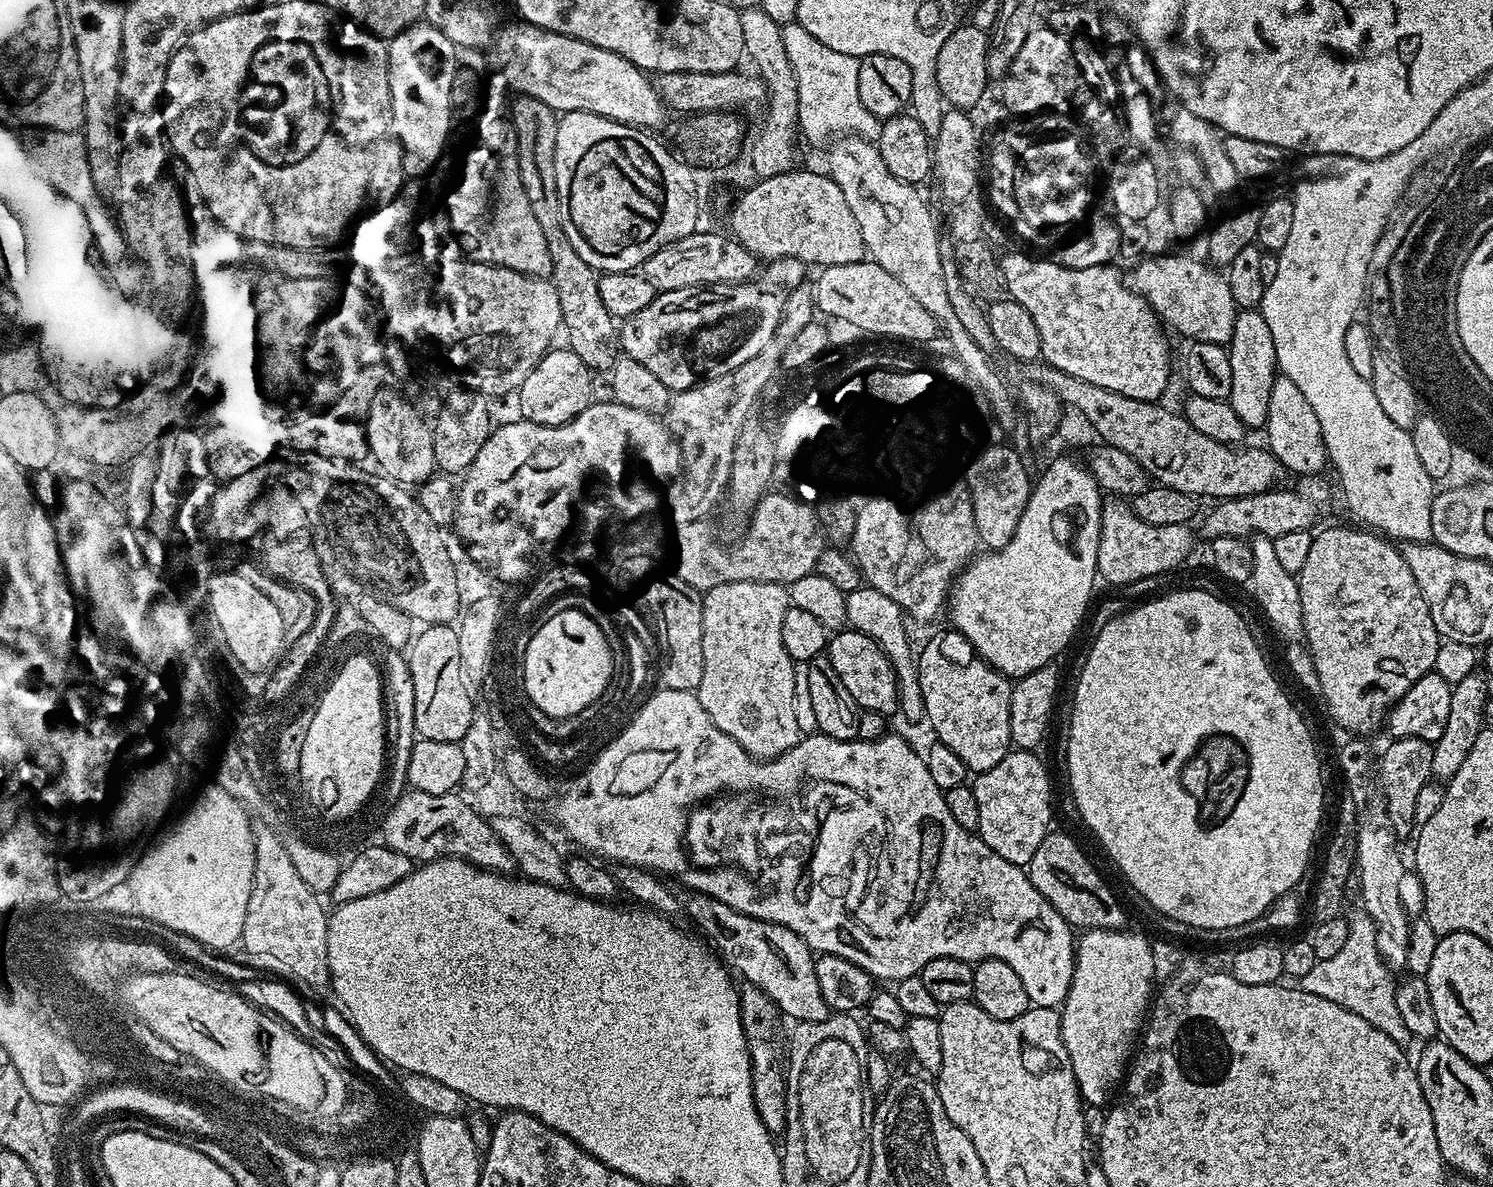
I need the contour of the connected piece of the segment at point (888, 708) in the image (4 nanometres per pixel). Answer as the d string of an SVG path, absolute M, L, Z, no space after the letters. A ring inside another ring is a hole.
M847 630L831 637L828 641L826 655L830 658L830 666L834 666L838 678L842 678L846 690L854 697L854 702L865 712L883 712L885 714L895 713L899 702L899 688L896 685L895 670L892 668L886 654L881 650L874 638L868 637L862 632Z

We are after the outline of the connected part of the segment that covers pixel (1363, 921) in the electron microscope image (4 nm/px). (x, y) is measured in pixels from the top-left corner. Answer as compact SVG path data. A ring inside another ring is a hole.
M1359 914L1348 924L1346 944L1334 958L1319 960L1309 974L1303 976L1298 986L1304 992L1317 994L1320 998L1327 998L1343 1008L1350 1009L1377 1026L1387 1037L1394 1039L1400 1048L1407 1049L1413 1043L1414 1037L1410 1030L1403 1025L1402 1014L1398 1011L1395 995L1395 981L1390 980L1390 970L1382 960L1377 948L1377 930L1370 917Z

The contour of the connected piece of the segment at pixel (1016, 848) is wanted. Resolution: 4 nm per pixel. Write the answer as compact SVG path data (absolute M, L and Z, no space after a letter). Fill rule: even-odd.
M1013 750L990 770L979 773L971 785L978 798L978 833L981 840L1006 862L1027 866L1053 827L1052 780L1048 768L1032 750Z

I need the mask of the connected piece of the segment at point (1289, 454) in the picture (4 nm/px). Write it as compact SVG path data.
M1277 375L1274 390L1270 392L1270 410L1266 433L1266 447L1275 456L1281 469L1297 472L1297 477L1319 476L1329 467L1328 451L1322 438L1322 426L1318 426L1318 417L1310 402L1306 402L1306 394L1298 390L1298 386L1286 375Z

